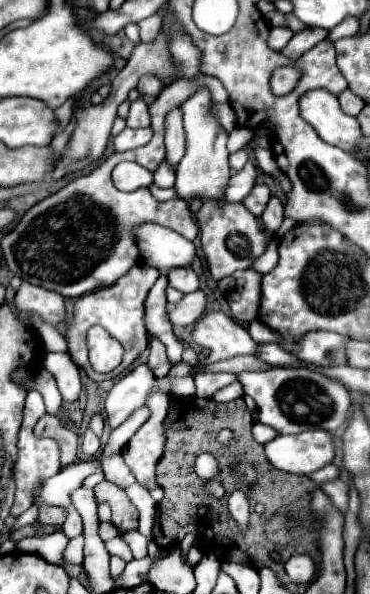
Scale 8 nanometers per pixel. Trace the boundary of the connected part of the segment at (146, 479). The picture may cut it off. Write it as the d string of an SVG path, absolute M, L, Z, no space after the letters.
M154 391L146 401L152 417L136 431L136 435L122 449L125 463L132 470L136 481L146 489L156 489L156 463L164 453L164 419L166 419L171 397Z

